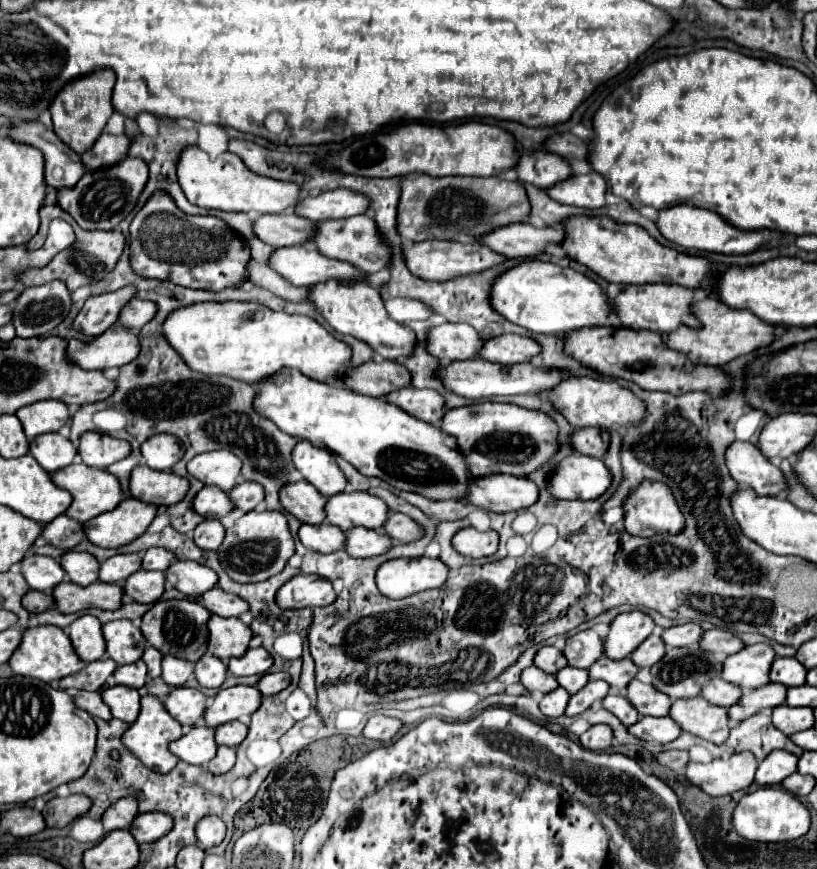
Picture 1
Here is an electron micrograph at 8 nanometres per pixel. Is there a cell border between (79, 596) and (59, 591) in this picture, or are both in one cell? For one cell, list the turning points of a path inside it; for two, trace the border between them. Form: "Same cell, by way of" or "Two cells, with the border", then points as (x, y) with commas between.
Same cell, by way of (66, 596)

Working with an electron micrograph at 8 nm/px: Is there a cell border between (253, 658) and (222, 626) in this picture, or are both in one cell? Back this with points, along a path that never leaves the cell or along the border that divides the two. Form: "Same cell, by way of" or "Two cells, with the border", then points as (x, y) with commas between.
Two cells, with the border (226, 663), (232, 657), (241, 657), (249, 648)

